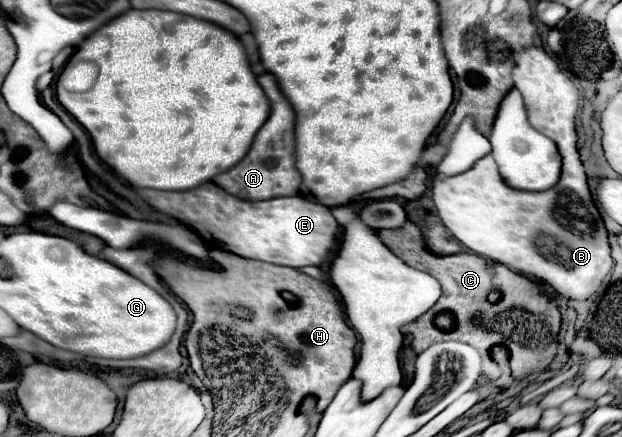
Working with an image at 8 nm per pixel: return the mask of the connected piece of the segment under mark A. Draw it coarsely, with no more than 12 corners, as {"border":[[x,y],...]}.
{"border":[[271,73],[271,115],[213,181],[247,201],[297,195],[295,111]]}

